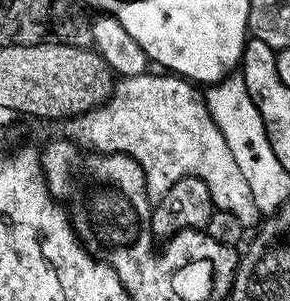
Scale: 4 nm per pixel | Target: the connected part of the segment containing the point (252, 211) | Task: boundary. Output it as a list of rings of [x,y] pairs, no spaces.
[[[145,72],[120,78],[102,107],[66,120],[66,138],[100,154],[126,154],[142,165],[147,195],[153,201],[165,197],[177,181],[197,177],[209,185],[216,208],[233,213],[244,228],[260,222],[249,184],[237,169],[225,137],[217,134],[204,92],[196,84],[174,74]]]

